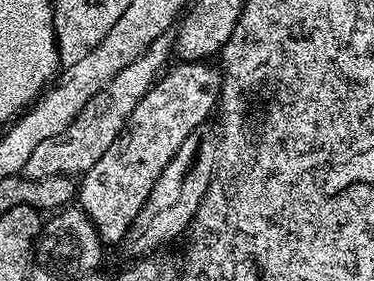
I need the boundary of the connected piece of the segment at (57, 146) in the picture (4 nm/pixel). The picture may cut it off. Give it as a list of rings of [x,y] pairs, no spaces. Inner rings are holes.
[[[171,34],[154,40],[143,55],[130,65],[126,65],[126,69],[122,69],[122,73],[118,73],[118,77],[114,77],[110,85],[103,87],[89,101],[76,122],[59,138],[43,141],[38,145],[23,169],[24,178],[42,179],[55,175],[83,176],[84,172],[91,169],[101,159],[102,153],[106,153],[106,149],[110,149],[110,145],[114,145],[116,138],[123,133],[134,109],[142,101],[142,97],[146,97],[148,90],[156,84],[156,80],[161,78],[162,72],[169,66],[168,58],[173,58],[173,55],[174,39]]]

